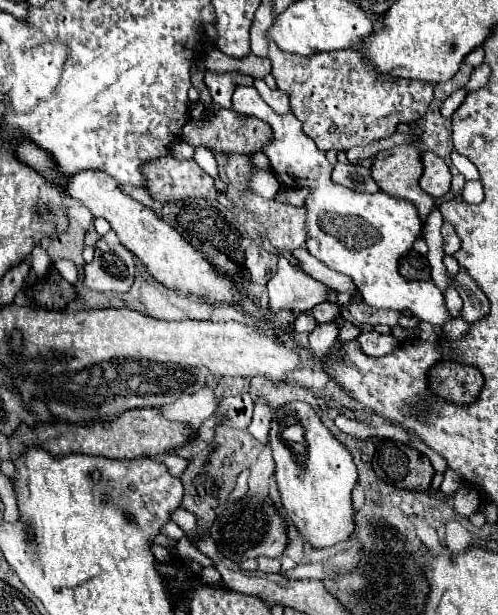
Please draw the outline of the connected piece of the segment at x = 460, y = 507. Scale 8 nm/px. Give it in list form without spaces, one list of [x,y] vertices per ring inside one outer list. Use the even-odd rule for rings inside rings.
[[[462,487],[454,493],[454,509],[456,513],[470,517],[480,507],[480,497],[472,487]]]

